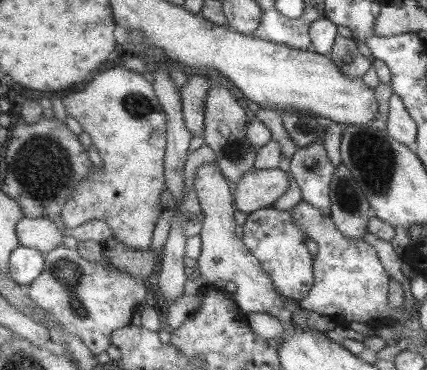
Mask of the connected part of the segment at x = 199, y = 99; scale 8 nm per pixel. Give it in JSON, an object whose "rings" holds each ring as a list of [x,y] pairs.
{"rings":[[[191,71],[191,76],[187,76],[187,83],[179,88],[182,121],[190,136],[202,136],[203,97],[207,87],[210,87],[210,84],[205,75]]]}

